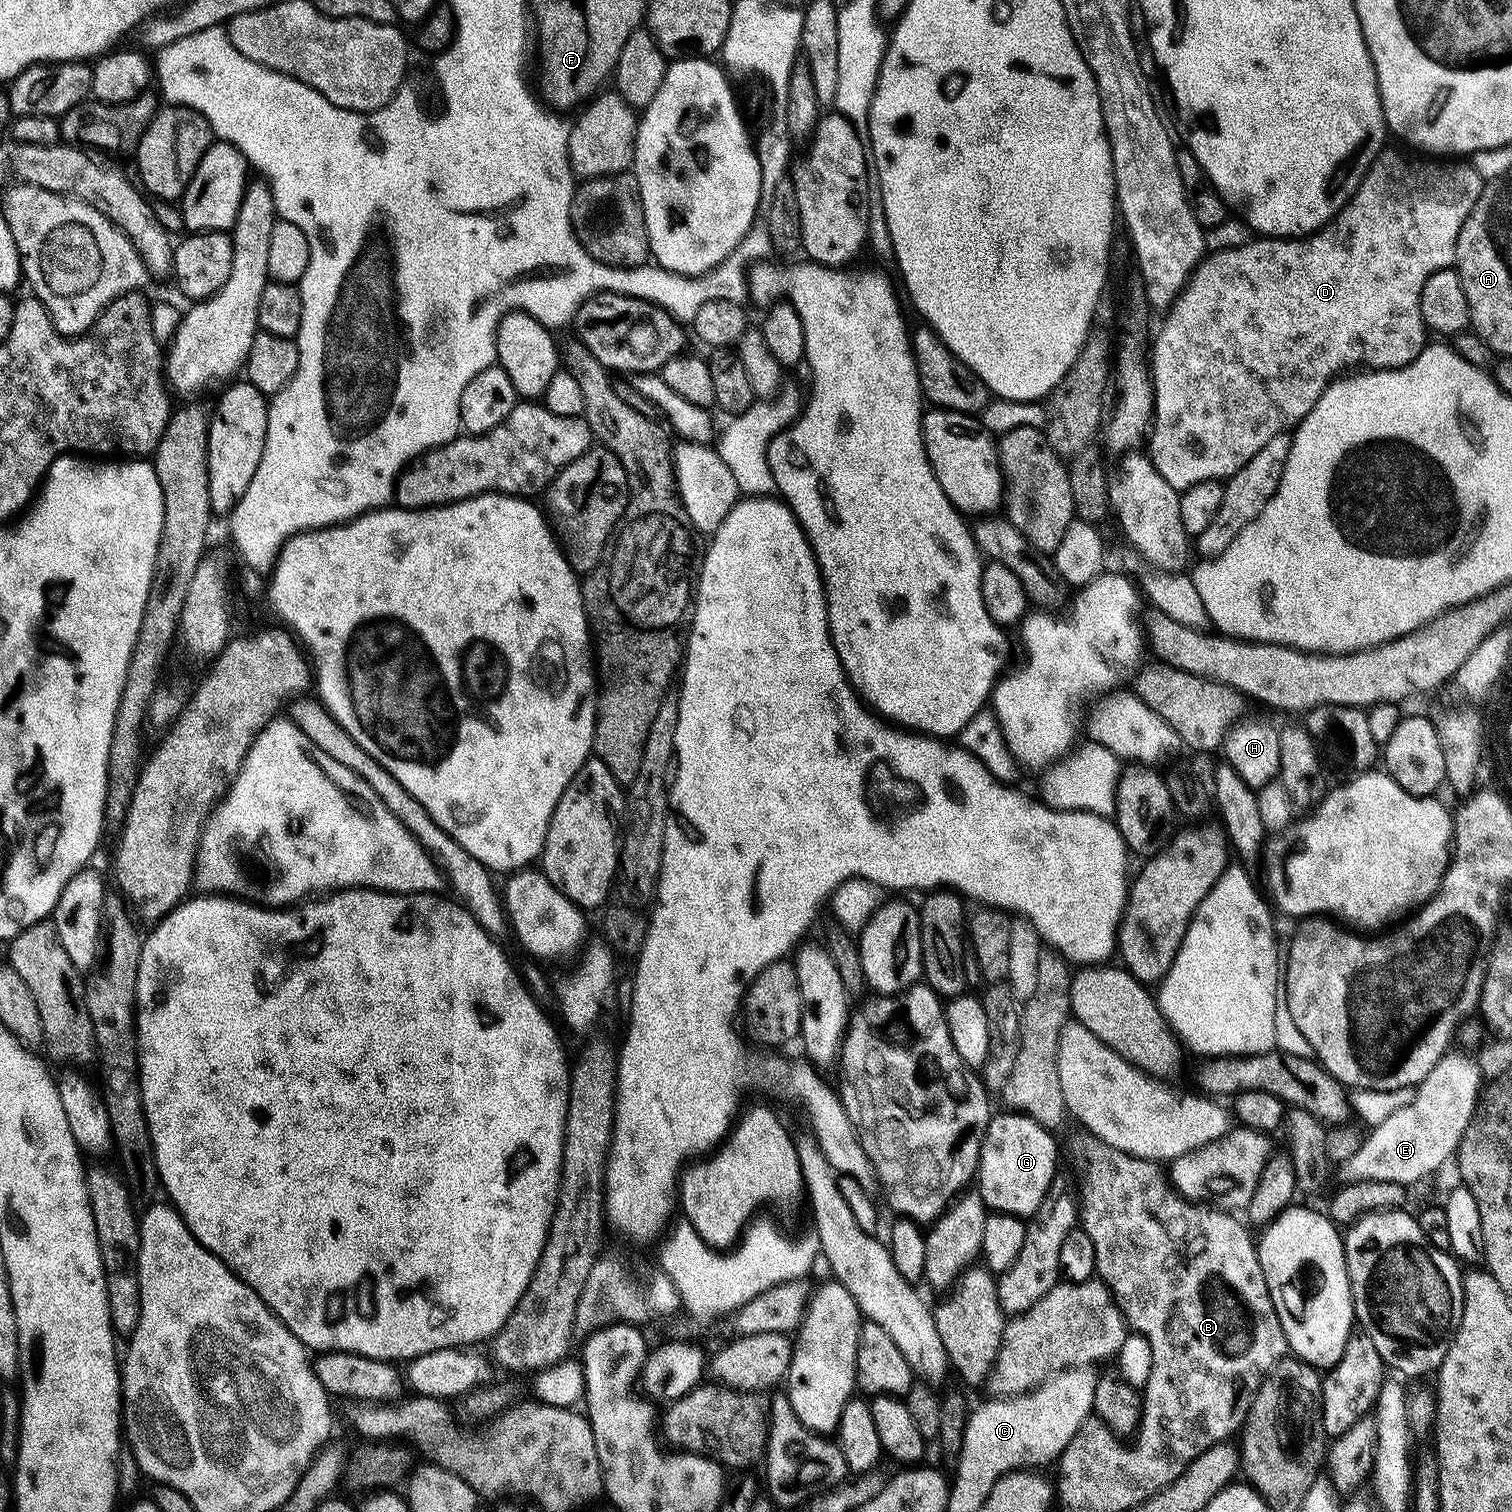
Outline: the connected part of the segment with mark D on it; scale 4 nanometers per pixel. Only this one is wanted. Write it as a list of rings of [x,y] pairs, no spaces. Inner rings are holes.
[[[1381,151],[1377,155],[1376,161],[1369,166],[1368,173],[1360,179],[1354,195],[1320,231],[1303,238],[1253,238],[1237,248],[1208,252],[1193,270],[1188,285],[1177,294],[1172,307],[1163,313],[1160,333],[1157,334],[1156,341],[1153,339],[1150,344],[1153,410],[1146,452],[1158,474],[1162,474],[1162,478],[1166,478],[1170,486],[1183,490],[1194,486],[1194,482],[1228,480],[1236,471],[1242,470],[1270,438],[1295,429],[1306,418],[1306,414],[1314,410],[1329,382],[1349,370],[1405,368],[1426,347],[1426,329],[1420,309],[1422,286],[1426,286],[1426,278],[1430,274],[1455,265],[1458,234],[1474,202],[1478,202],[1482,177],[1468,162],[1441,162],[1436,158],[1415,160],[1412,156],[1388,151]]]

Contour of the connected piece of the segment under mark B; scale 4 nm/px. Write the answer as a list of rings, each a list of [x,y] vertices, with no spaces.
[[[1080,1130],[1080,1133],[1069,1142],[1068,1152],[1072,1156],[1077,1156],[1084,1167],[1084,1185],[1081,1188],[1079,1185],[1078,1188],[1078,1220],[1084,1232],[1090,1234],[1090,1242],[1094,1242],[1095,1275],[1103,1280],[1112,1292],[1127,1327],[1135,1335],[1144,1336],[1146,1342],[1150,1342],[1152,1364],[1148,1368],[1148,1383],[1152,1388],[1164,1388],[1164,1380],[1156,1380],[1156,1376],[1180,1376],[1180,1384],[1184,1384],[1184,1388],[1192,1384],[1192,1436],[1196,1436],[1196,1452],[1202,1454],[1210,1446],[1225,1443],[1229,1438],[1235,1437],[1238,1430],[1243,1429],[1244,1411],[1251,1405],[1252,1396],[1258,1391],[1265,1376],[1288,1352],[1282,1322],[1278,1322],[1278,1314],[1274,1310],[1274,1302],[1266,1286],[1266,1274],[1262,1274],[1262,1262],[1256,1253],[1257,1241],[1244,1229],[1245,1221],[1235,1220],[1232,1217],[1235,1215],[1231,1211],[1208,1202],[1185,1200],[1172,1187],[1165,1169],[1163,1172],[1160,1169],[1163,1167],[1155,1160],[1143,1160],[1117,1148],[1111,1148],[1087,1130]]]

